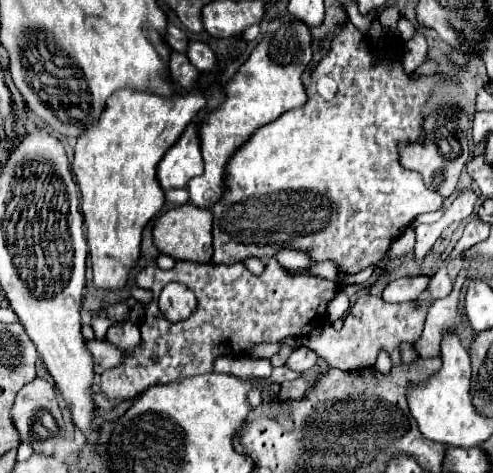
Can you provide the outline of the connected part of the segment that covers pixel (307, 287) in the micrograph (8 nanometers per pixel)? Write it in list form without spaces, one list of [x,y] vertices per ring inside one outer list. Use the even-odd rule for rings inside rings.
[[[271,257],[259,277],[251,275],[243,263],[199,265],[177,261],[173,269],[161,269],[151,263],[137,275],[137,285],[153,291],[153,303],[147,307],[145,319],[139,325],[141,343],[135,347],[135,355],[131,355],[123,367],[115,367],[101,375],[101,391],[109,399],[131,399],[153,385],[167,385],[185,377],[211,373],[213,359],[219,355],[243,355],[257,343],[305,337],[325,323],[327,303],[339,293],[339,283],[311,273],[289,271],[281,267],[275,257]],[[171,281],[187,285],[197,297],[197,309],[179,323],[167,321],[157,305],[161,289]]]

